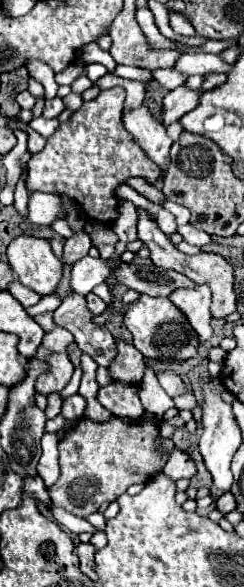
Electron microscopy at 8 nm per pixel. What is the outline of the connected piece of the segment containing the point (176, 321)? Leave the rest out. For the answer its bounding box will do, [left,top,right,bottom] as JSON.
[124,295,200,361]

